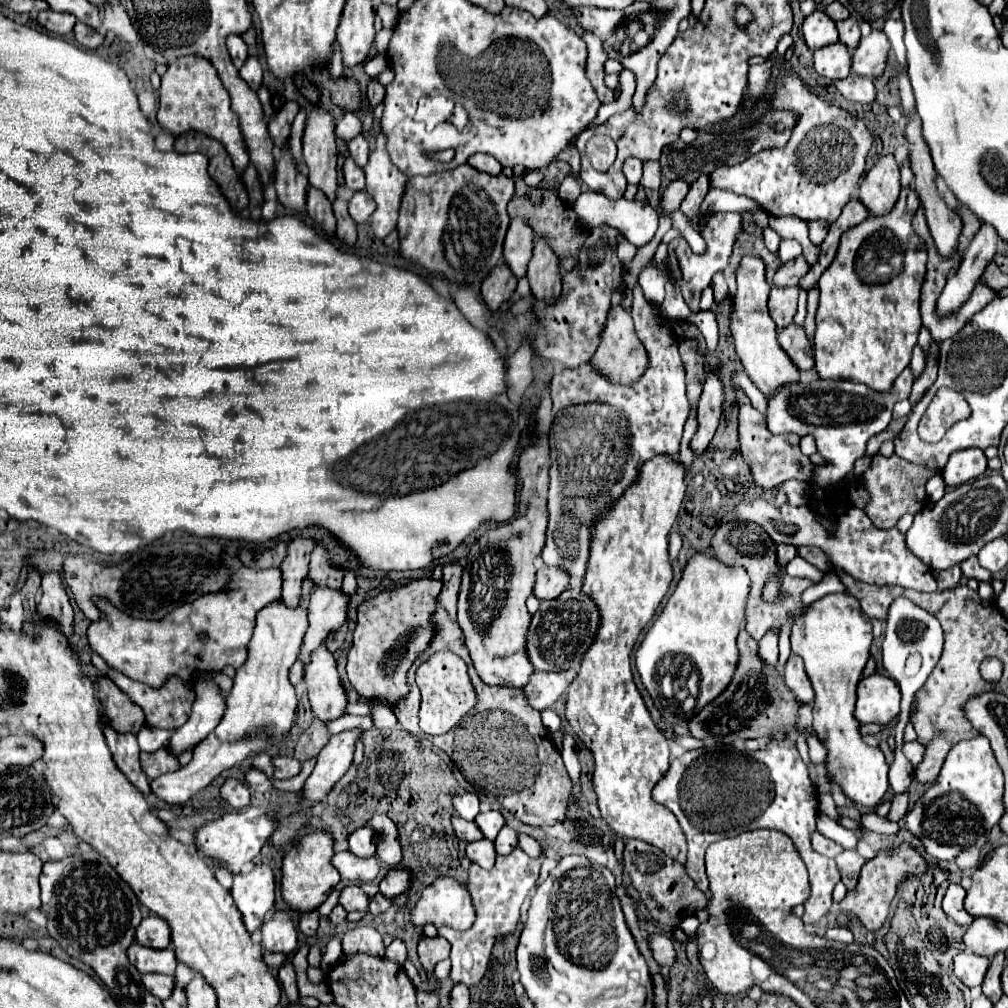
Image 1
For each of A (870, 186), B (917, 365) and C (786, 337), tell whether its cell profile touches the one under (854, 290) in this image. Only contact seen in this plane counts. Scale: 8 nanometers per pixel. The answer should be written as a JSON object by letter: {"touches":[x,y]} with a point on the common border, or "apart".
{"A":{"touches":[891,209]},"B":{"touches":[911,355]},"C":{"touches":[813,356]}}

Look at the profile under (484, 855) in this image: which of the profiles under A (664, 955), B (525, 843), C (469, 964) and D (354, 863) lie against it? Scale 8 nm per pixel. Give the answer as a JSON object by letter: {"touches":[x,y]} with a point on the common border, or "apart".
{"A":"apart","B":"apart","C":{"touches":[483,867]},"D":"apart"}

